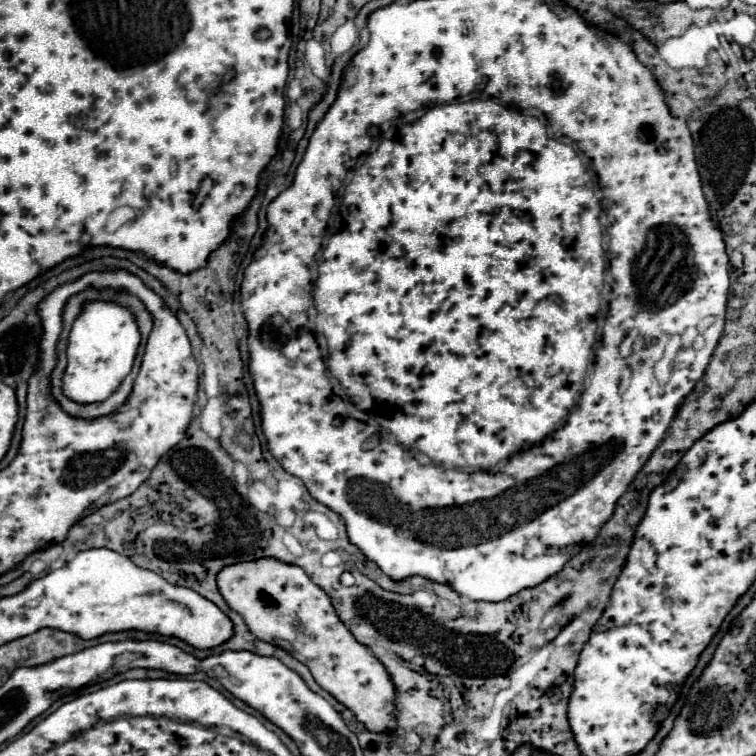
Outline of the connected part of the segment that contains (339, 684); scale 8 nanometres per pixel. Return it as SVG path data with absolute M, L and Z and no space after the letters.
M262 557L260 561L240 561L226 565L216 575L220 595L230 609L240 613L250 631L304 663L316 683L336 701L346 705L372 733L390 733L390 721L396 717L396 685L388 677L384 663L360 645L350 629L338 619L330 597L310 581L298 565Z

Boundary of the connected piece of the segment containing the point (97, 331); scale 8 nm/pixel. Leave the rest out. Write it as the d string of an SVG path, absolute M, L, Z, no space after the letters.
M88 303L74 321L68 337L68 369L64 373L64 389L82 389L82 403L110 397L130 373L138 345L140 333L130 309L116 303Z

